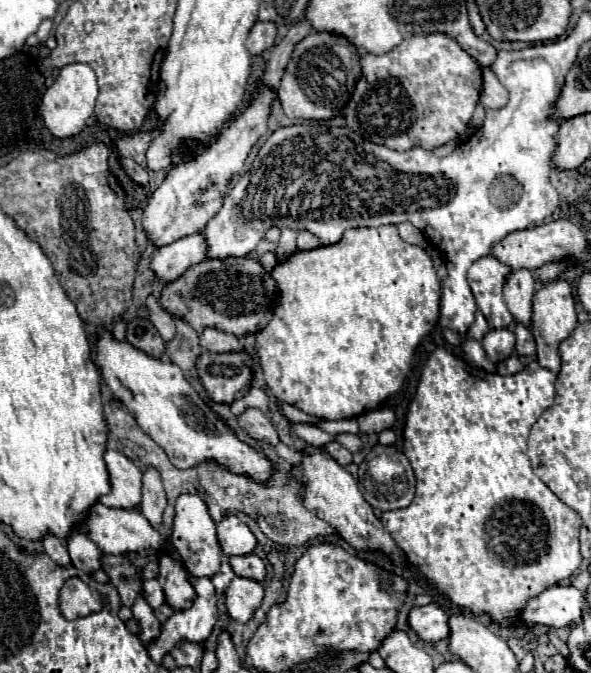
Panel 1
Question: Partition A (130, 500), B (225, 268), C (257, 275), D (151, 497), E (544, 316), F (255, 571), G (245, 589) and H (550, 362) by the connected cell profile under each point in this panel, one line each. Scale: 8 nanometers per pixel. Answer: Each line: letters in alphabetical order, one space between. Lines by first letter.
A
B C
D
E H
F
G

